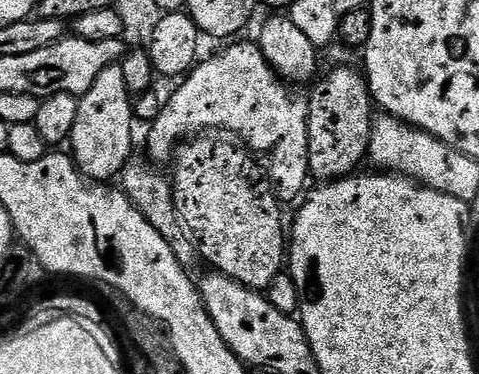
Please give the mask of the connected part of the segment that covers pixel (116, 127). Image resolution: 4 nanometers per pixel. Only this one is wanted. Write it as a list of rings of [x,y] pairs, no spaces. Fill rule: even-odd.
[[[112,65],[103,70],[93,85],[78,100],[79,108],[71,130],[69,151],[73,162],[88,180],[118,176],[131,158],[133,101],[123,84],[122,69]]]

